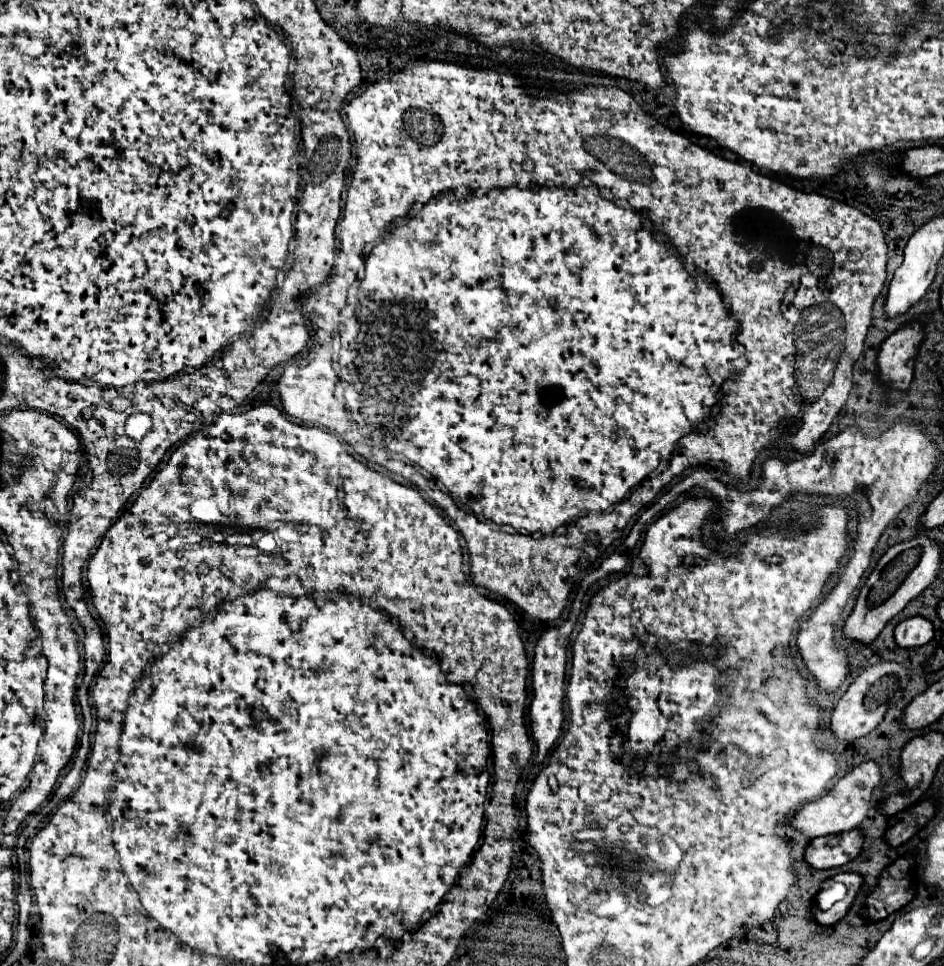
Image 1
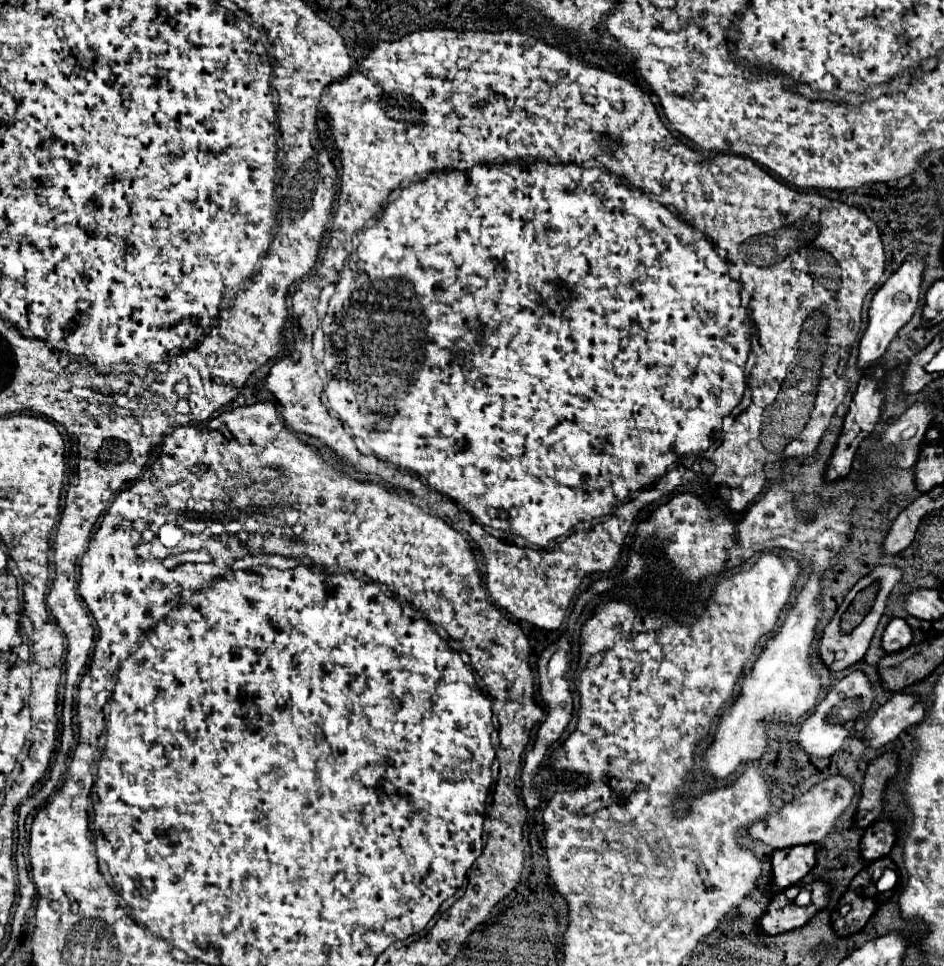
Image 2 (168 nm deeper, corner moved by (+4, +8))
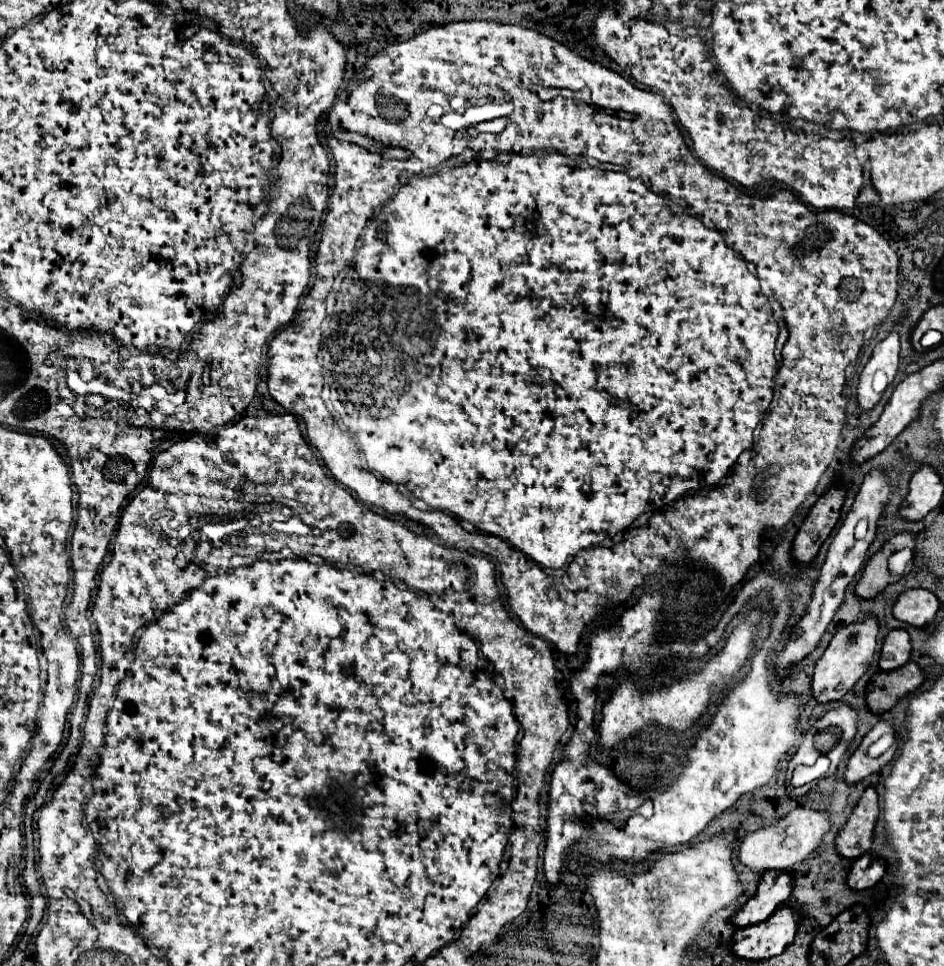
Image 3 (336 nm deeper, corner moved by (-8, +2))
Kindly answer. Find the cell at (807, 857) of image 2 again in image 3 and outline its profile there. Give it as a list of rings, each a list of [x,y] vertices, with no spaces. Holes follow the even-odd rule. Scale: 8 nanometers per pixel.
[[[766,871],[756,895],[742,907],[742,911],[732,919],[732,923],[738,923],[740,927],[748,927],[754,923],[760,923],[768,919],[782,903],[788,901],[788,895],[792,893],[792,877],[794,871]]]

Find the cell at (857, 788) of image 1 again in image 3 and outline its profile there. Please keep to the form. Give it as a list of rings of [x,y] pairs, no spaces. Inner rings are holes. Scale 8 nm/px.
[[[798,807],[778,823],[748,833],[742,839],[738,859],[754,871],[768,871],[768,869],[782,871],[796,863],[802,863],[812,851],[816,851],[816,847],[820,847],[822,843],[822,835],[826,835],[828,829],[830,829],[830,815],[826,811],[812,811],[806,807]]]

